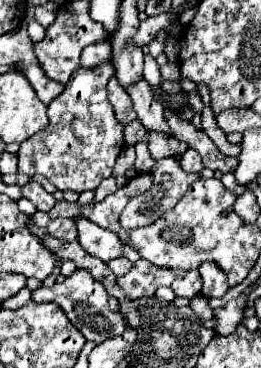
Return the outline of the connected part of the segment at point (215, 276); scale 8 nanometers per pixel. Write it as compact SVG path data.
M203 262L199 266L199 274L203 278L203 290L201 290L203 296L207 296L207 298L223 296L229 290L225 274L221 274L221 268L213 266L213 262Z

